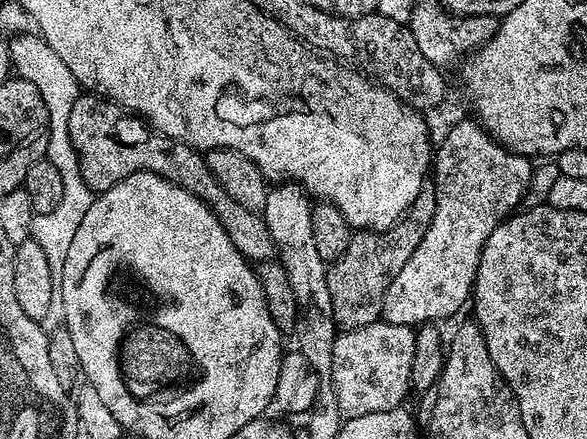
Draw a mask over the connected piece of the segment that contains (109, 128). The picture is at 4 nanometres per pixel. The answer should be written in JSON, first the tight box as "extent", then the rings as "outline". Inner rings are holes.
{"extent":[69,92,276,264],"outline":[[[94,92],[80,93],[79,99],[73,104],[73,112],[69,112],[69,140],[73,142],[73,148],[79,157],[81,176],[92,192],[102,192],[113,188],[113,184],[117,184],[121,180],[125,180],[125,176],[133,176],[137,172],[153,172],[157,176],[169,179],[173,184],[185,188],[185,192],[201,199],[219,217],[221,228],[225,228],[229,240],[233,240],[233,248],[237,248],[237,252],[241,252],[241,256],[248,262],[258,264],[272,261],[276,257],[273,237],[270,236],[269,229],[266,228],[262,213],[254,214],[249,212],[249,208],[237,204],[237,200],[233,200],[233,196],[229,196],[229,192],[225,192],[225,188],[221,188],[221,184],[207,166],[206,157],[196,147],[153,132],[151,127],[140,121],[138,117],[125,112],[122,106],[117,106],[114,102]]]}

